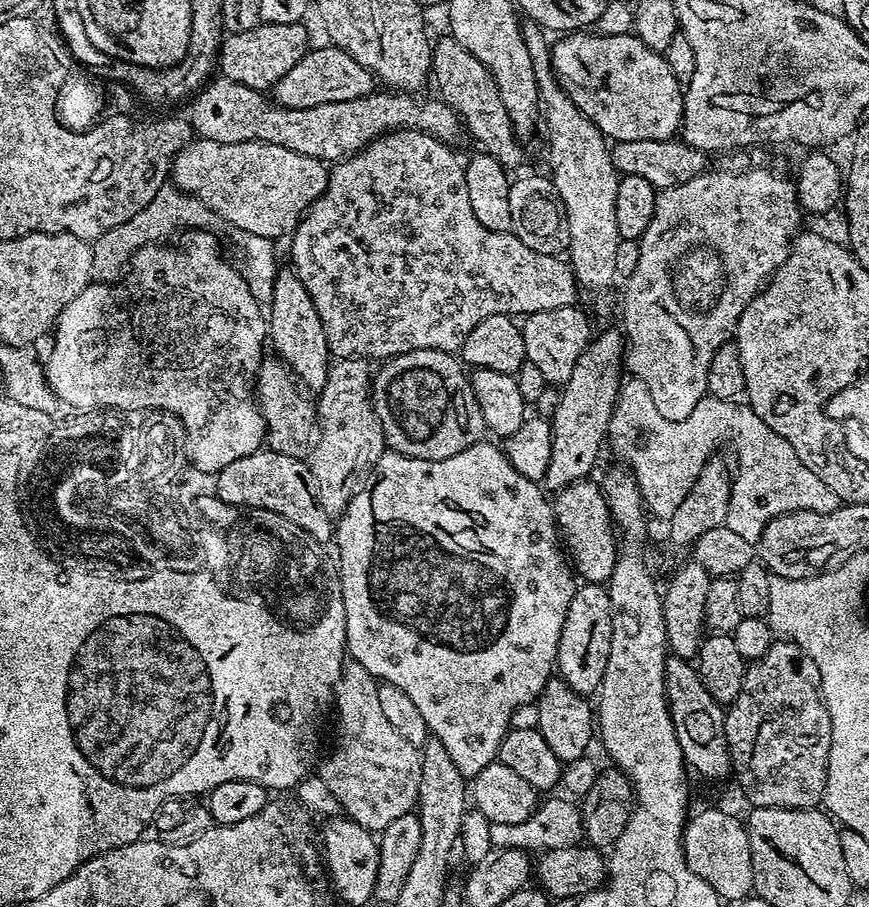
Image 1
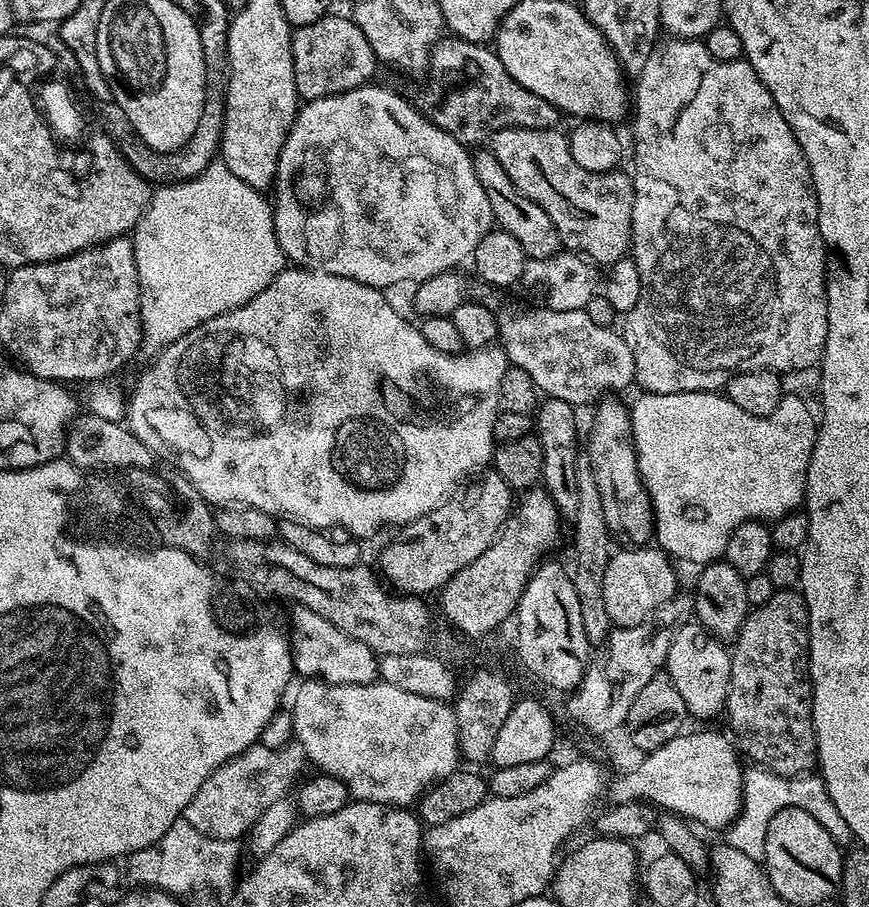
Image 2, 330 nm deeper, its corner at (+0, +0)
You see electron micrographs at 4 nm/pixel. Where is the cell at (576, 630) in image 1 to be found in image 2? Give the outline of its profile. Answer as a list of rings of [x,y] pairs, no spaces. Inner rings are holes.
[[[624,546],[619,550],[609,555],[606,578],[602,578],[602,599],[606,602],[606,614],[610,614],[613,625],[629,628],[646,622],[654,610],[677,596],[677,565],[659,546]]]

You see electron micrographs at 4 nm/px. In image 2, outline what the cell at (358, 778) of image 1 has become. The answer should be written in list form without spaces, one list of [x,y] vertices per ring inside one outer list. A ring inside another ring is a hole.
[[[308,678],[303,683],[296,692],[296,701],[290,705],[295,743],[303,750],[309,765],[343,782],[352,800],[408,808],[419,801],[426,788],[461,767],[456,714],[445,701],[407,693],[383,682],[327,684],[319,678]]]

